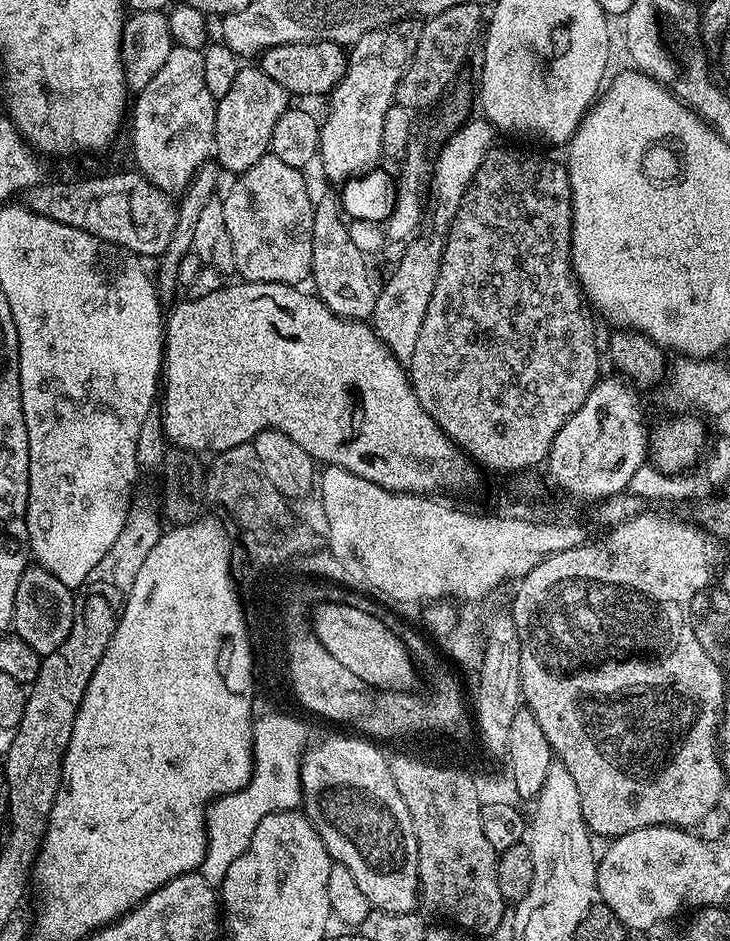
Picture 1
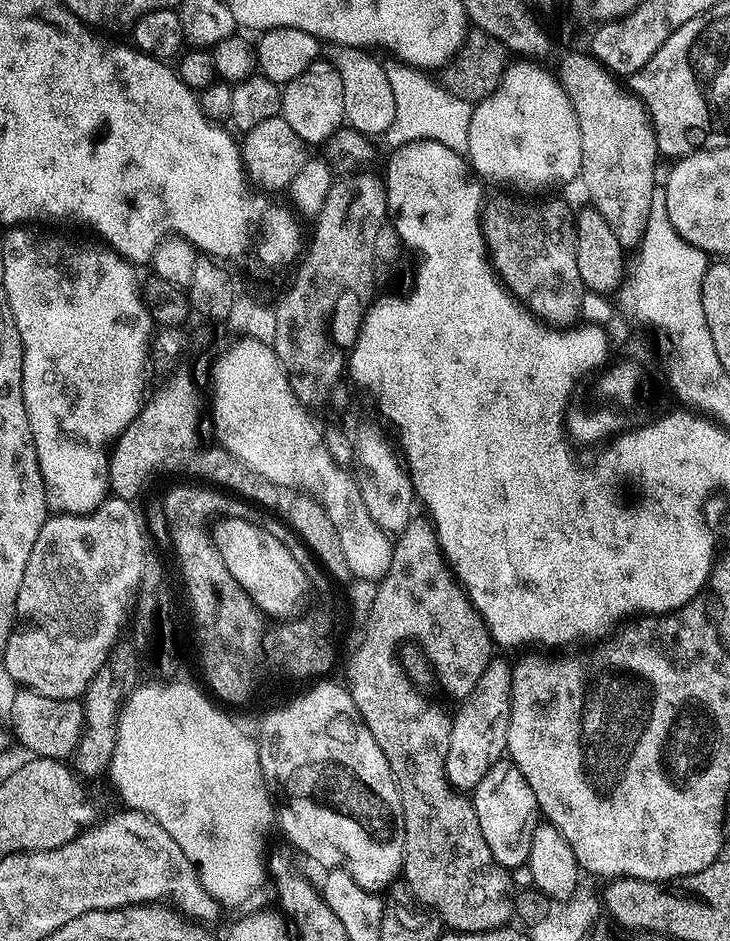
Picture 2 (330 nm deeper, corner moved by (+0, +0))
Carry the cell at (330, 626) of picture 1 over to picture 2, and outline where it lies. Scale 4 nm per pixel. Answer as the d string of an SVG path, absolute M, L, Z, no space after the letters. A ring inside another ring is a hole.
M243 515L224 516L217 519L210 528L210 539L216 552L226 562L226 570L246 590L252 603L261 613L273 618L288 618L297 611L296 607L305 603L309 595L309 585L301 566L295 561L286 548L274 535L270 534L259 523L244 520Z

